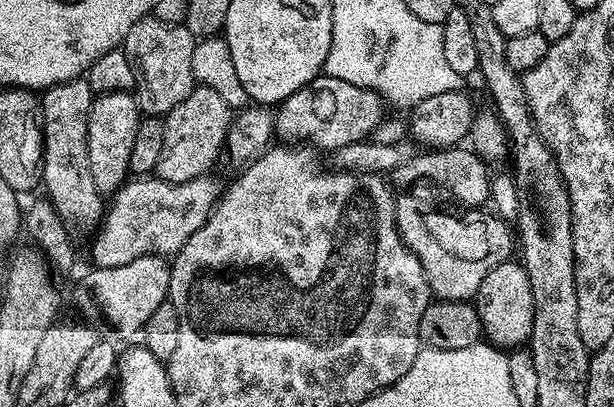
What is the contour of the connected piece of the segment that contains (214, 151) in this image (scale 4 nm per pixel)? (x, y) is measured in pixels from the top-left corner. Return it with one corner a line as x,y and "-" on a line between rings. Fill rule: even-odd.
193,86
186,101
182,101
182,105
175,107
163,120
164,144
155,174
171,183
181,183
211,172
216,158
225,154
228,128
231,127
233,118
233,112
226,101
222,101
214,89

